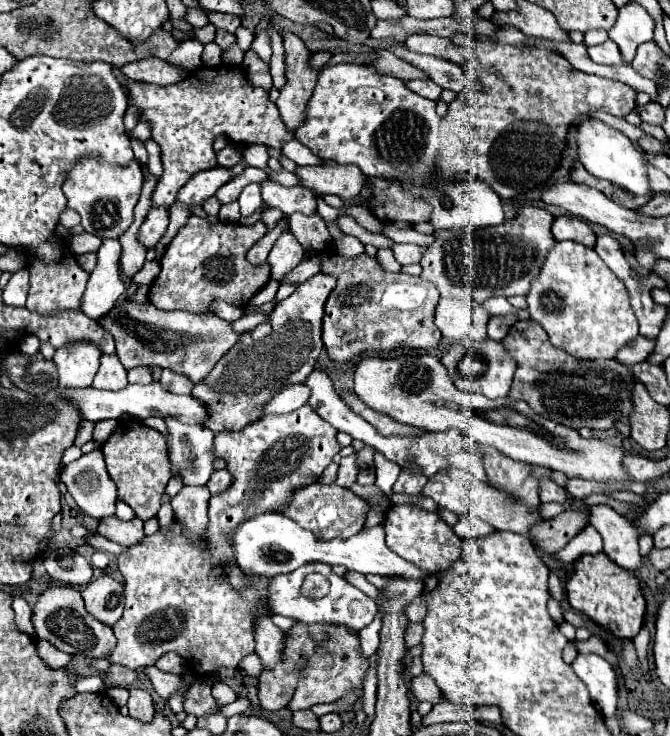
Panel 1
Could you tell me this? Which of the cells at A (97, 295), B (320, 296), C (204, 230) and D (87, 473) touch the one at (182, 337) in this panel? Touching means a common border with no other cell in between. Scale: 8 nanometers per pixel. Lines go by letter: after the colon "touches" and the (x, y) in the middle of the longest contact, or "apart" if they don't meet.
A: touches (107, 313)
B: touches (218, 359)
C: touches (177, 310)
D: apart

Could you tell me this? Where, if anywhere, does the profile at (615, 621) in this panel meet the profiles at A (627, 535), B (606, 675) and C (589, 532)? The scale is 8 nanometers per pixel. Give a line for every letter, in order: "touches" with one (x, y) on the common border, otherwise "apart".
A: touches (616, 563)
B: apart
C: touches (586, 553)

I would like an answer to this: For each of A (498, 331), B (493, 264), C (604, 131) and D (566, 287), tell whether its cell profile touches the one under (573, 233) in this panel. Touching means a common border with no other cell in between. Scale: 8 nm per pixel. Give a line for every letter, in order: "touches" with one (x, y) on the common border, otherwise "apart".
A: apart
B: touches (551, 232)
C: apart
D: touches (576, 242)

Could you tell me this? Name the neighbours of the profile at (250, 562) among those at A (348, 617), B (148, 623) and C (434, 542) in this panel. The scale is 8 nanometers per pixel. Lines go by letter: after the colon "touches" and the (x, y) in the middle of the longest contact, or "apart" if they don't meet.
A: touches (302, 565)
B: touches (243, 522)
C: touches (399, 554)

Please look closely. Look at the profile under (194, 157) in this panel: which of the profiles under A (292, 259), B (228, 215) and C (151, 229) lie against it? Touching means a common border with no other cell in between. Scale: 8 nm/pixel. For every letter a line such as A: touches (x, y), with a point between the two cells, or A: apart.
A: apart
B: apart
C: touches (161, 206)

